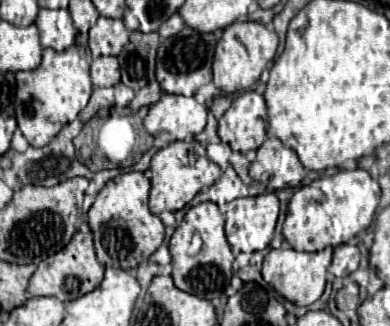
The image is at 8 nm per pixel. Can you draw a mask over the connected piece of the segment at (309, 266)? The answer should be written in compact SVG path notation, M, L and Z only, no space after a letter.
M279 248L279 250L271 250L265 256L263 262L263 280L275 288L275 292L283 298L287 298L289 302L297 304L297 306L309 306L315 300L321 298L323 290L325 290L325 276L327 276L327 266L331 264L331 252L333 248L325 248L321 252L297 252L293 248Z

